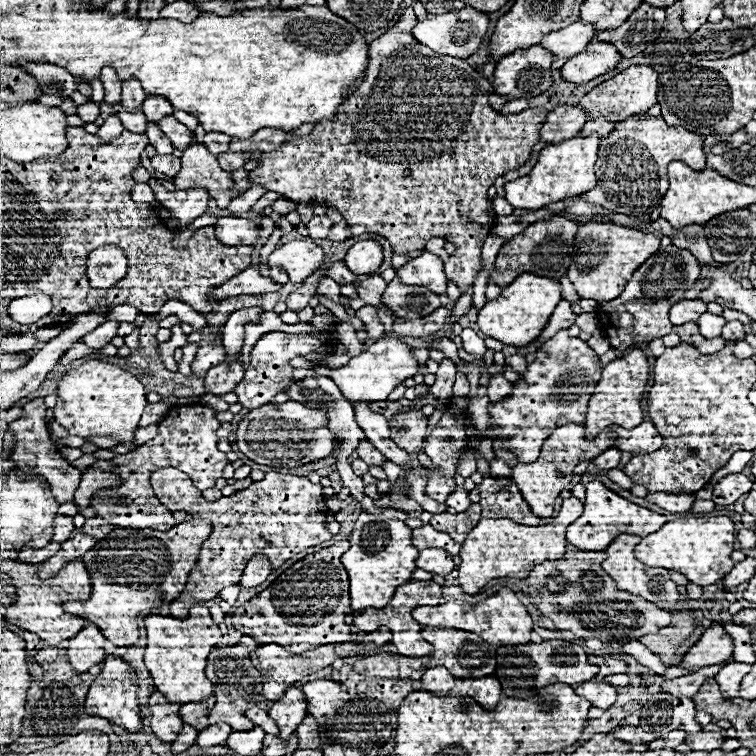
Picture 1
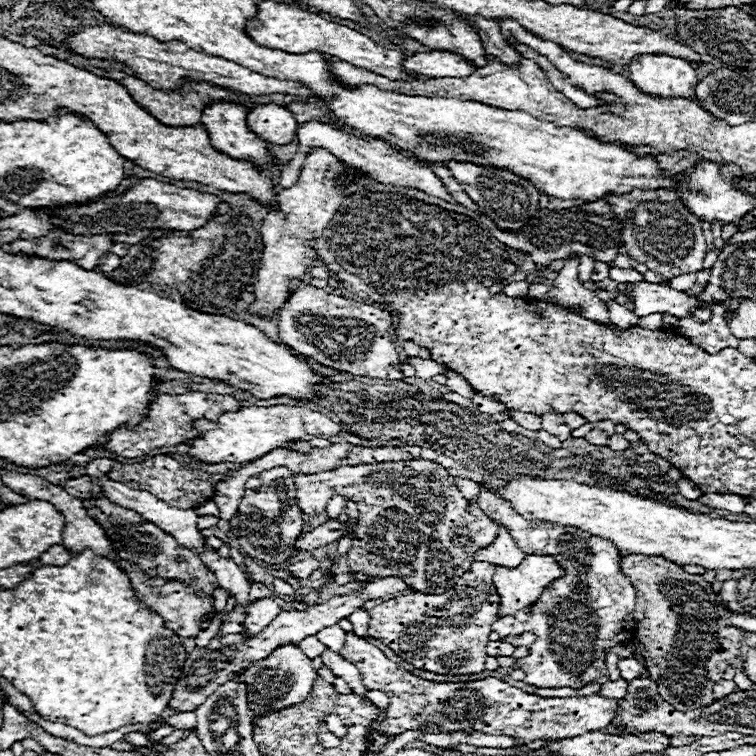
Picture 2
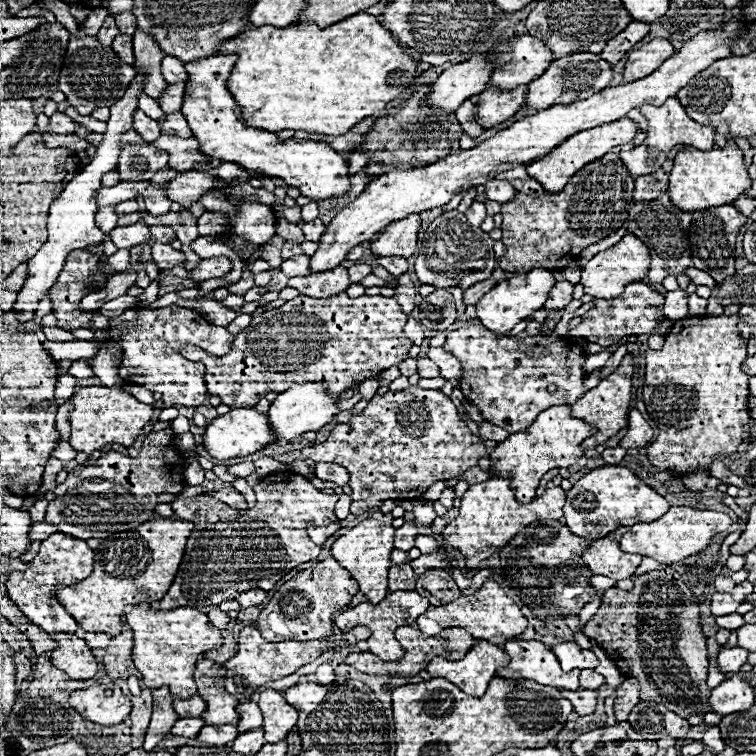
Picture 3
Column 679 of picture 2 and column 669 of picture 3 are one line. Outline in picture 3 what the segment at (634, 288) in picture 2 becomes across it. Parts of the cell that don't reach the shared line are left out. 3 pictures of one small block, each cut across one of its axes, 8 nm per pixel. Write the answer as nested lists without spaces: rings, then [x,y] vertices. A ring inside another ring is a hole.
[[[682,288],[670,290],[664,294],[664,316],[668,320],[678,320],[688,316],[688,294]]]

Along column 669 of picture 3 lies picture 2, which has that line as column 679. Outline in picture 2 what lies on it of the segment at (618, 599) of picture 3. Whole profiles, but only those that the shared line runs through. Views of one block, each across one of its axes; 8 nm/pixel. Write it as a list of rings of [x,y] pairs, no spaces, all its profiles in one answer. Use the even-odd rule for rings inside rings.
[[[642,554],[622,556],[620,570],[636,592],[636,638],[640,638],[646,646],[646,658],[656,660],[660,666],[660,696],[678,710],[696,710],[702,706],[710,706],[714,702],[712,684],[718,682],[722,678],[722,672],[740,656],[742,630],[738,630],[736,626],[726,626],[728,610],[722,608],[718,596],[710,588],[710,582],[706,582],[700,574],[686,574],[678,564],[662,556]]]

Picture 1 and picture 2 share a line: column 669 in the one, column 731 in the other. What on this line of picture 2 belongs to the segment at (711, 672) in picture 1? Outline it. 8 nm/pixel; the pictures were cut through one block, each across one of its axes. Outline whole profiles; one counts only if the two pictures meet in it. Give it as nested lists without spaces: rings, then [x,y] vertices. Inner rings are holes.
[[[718,680],[712,688],[714,698],[724,698],[724,694],[732,694],[732,690],[736,690],[734,680]]]

